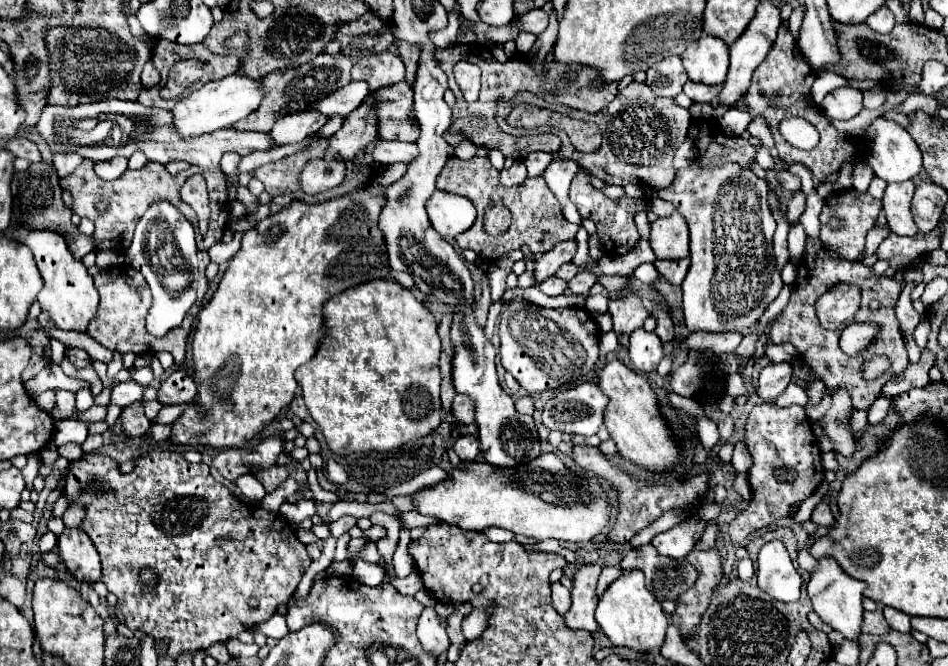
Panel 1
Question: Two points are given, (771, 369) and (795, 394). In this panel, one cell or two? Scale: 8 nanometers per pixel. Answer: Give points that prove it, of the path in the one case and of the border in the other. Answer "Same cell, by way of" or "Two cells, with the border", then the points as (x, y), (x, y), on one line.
Two cells, with the border (775, 402), (777, 398), (784, 393), (789, 383), (793, 381)

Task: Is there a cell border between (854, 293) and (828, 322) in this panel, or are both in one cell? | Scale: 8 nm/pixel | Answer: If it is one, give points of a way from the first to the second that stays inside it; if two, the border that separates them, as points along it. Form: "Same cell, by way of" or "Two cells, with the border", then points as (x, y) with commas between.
Same cell, by way of (840, 307)

